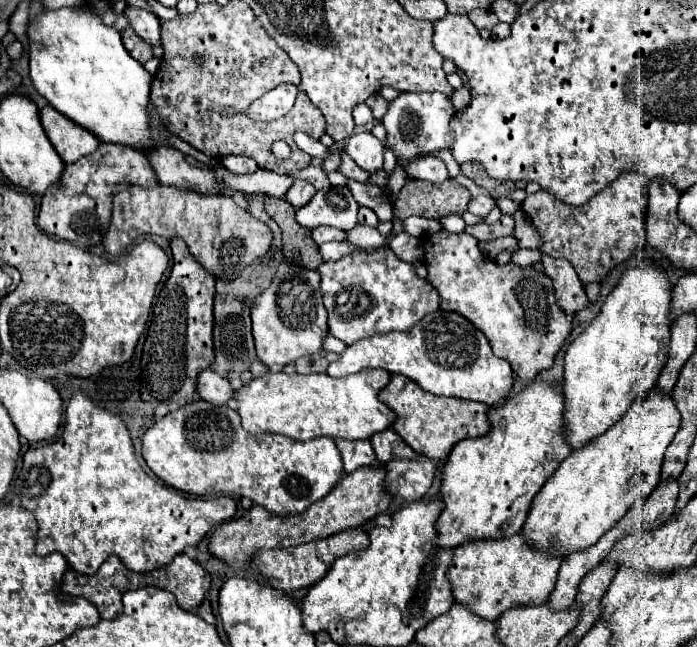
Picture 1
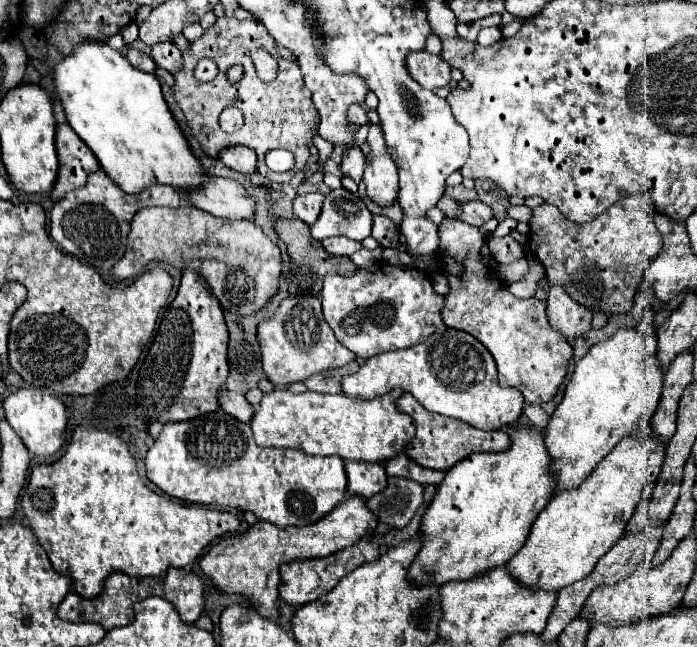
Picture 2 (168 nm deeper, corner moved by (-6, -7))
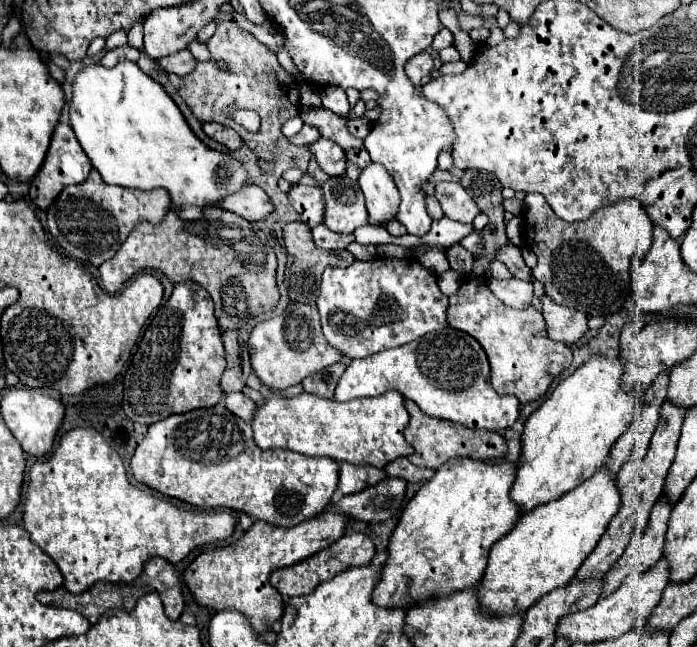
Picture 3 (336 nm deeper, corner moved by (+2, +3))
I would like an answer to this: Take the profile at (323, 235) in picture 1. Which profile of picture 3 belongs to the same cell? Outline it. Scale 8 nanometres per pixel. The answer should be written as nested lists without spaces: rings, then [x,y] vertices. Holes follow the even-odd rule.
[[[315,226],[313,228],[313,240],[317,246],[325,248],[325,250],[339,250],[345,248],[347,244],[351,244],[355,238],[353,236],[343,236],[343,234],[335,234],[331,230],[327,230],[327,226]]]

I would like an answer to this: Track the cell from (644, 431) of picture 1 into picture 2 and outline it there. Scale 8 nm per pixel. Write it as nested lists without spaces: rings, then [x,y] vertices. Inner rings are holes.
[[[637,434],[623,438],[609,456],[605,456],[591,476],[575,490],[557,492],[537,516],[523,548],[507,562],[511,576],[527,588],[557,592],[591,574],[597,560],[615,546],[631,520],[643,488],[653,488],[661,472],[665,444],[641,442]]]

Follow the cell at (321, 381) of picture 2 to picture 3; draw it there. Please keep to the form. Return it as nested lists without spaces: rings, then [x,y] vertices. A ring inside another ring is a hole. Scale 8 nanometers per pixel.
[[[337,362],[337,364],[331,364],[327,366],[325,370],[313,374],[313,376],[307,376],[303,380],[303,388],[305,392],[311,392],[311,394],[319,394],[319,396],[325,396],[325,398],[331,398],[333,392],[335,392],[335,386],[337,386],[337,380],[341,378],[341,374],[345,372],[345,364]]]

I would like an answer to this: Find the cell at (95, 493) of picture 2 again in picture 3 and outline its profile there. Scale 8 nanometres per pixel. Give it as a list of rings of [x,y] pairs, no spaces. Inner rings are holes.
[[[75,428],[61,436],[57,452],[31,466],[23,524],[31,540],[59,566],[65,588],[73,594],[83,594],[83,590],[89,590],[95,582],[135,580],[141,574],[141,564],[151,558],[159,556],[169,562],[179,562],[197,546],[225,540],[233,534],[235,518],[225,510],[197,510],[173,504],[167,498],[153,496],[133,486],[127,478],[123,460],[107,440],[95,428]]]

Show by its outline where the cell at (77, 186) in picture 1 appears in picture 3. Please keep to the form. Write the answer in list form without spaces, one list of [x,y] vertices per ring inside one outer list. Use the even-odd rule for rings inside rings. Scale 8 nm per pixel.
[[[93,168],[83,184],[67,186],[55,198],[47,210],[47,226],[57,244],[73,258],[101,266],[105,260],[115,256],[119,246],[125,242],[135,222],[149,220],[157,222],[163,212],[171,206],[171,196],[165,188],[141,192],[135,188],[119,188],[103,182],[101,174]]]

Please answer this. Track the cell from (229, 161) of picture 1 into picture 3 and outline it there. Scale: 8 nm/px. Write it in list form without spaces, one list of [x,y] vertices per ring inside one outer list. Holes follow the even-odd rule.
[[[213,122],[213,124],[203,126],[203,130],[205,130],[205,134],[207,134],[211,140],[215,140],[215,142],[219,142],[219,144],[227,146],[231,152],[239,150],[239,148],[241,148],[241,144],[243,144],[241,136],[239,136],[235,130],[225,128],[225,126],[219,126],[219,124],[215,124],[215,122]]]

